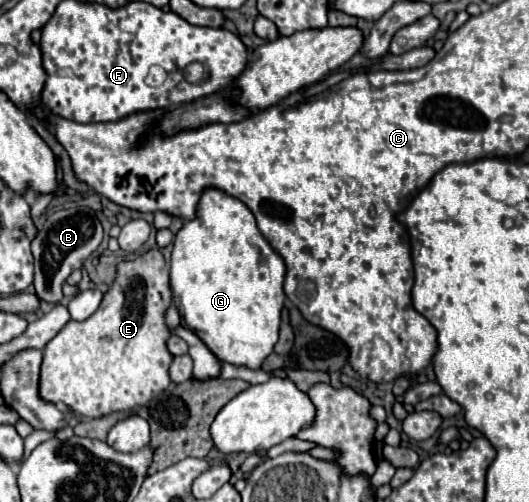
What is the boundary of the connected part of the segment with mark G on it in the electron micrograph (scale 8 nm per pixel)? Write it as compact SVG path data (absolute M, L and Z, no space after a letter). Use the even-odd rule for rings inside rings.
M216 187L204 189L194 219L184 221L174 237L170 259L170 287L182 323L186 323L188 329L192 329L220 361L260 369L262 361L274 351L280 329L280 311L286 301L282 289L284 273L286 265L282 257L258 231L252 211L240 199L226 195ZM260 257L266 257L266 263L262 263Z

